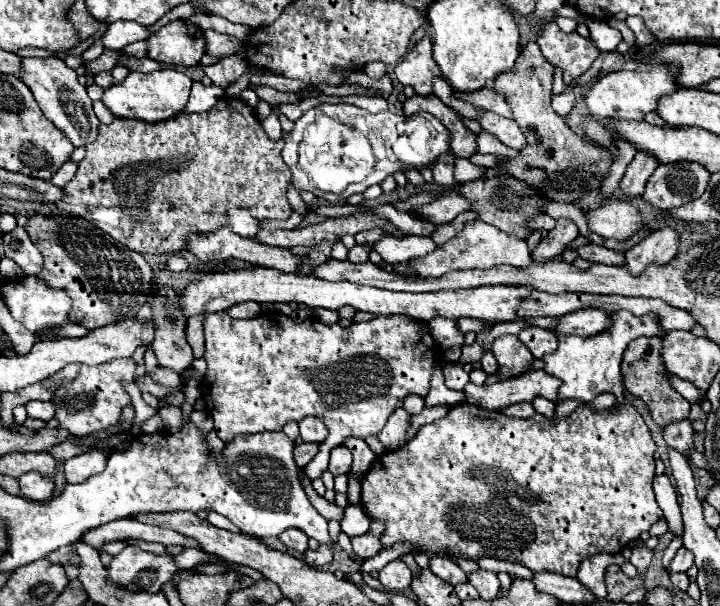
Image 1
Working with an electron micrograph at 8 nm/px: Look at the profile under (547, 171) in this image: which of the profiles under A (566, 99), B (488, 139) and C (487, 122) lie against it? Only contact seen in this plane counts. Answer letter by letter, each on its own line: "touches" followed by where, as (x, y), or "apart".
A: touches (555, 111)
B: touches (514, 157)
C: touches (522, 132)

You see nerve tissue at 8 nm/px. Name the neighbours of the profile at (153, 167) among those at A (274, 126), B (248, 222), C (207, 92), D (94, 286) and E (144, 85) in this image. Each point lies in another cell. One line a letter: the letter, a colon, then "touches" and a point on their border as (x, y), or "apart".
A: touches (267, 134)
B: touches (244, 208)
C: touches (205, 110)
D: touches (107, 234)
E: touches (148, 121)

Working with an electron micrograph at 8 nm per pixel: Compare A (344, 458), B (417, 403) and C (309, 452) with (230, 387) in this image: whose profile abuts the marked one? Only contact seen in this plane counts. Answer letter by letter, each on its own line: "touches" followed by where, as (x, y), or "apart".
A: touches (329, 454)
B: touches (412, 394)
C: touches (315, 456)

